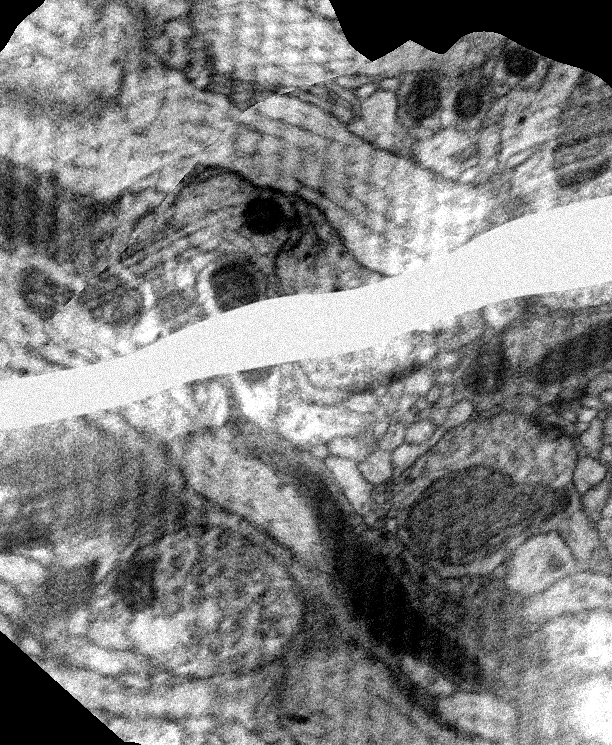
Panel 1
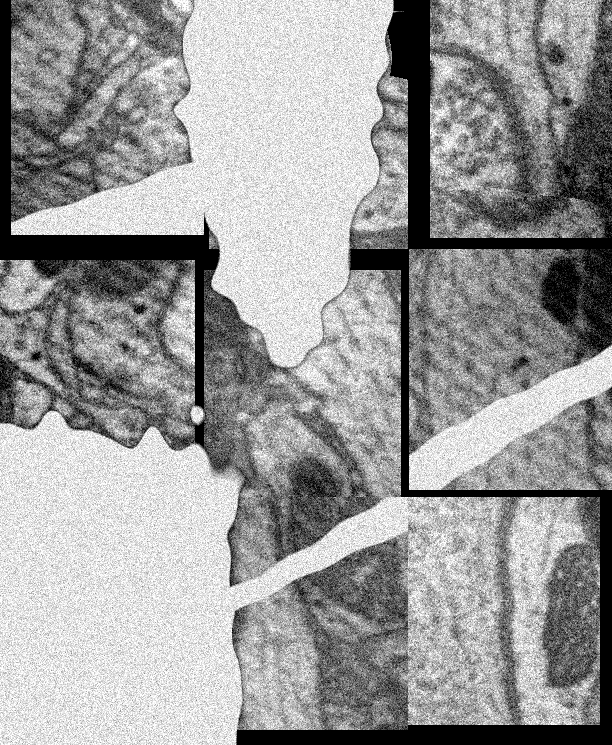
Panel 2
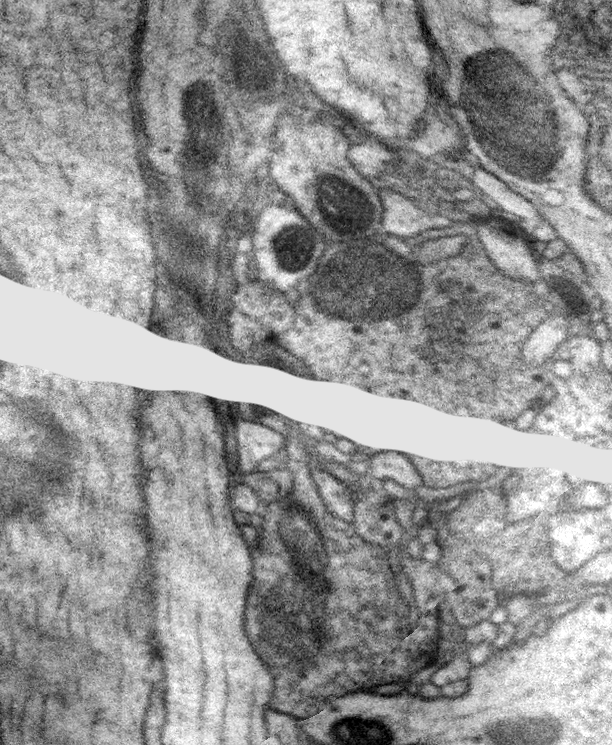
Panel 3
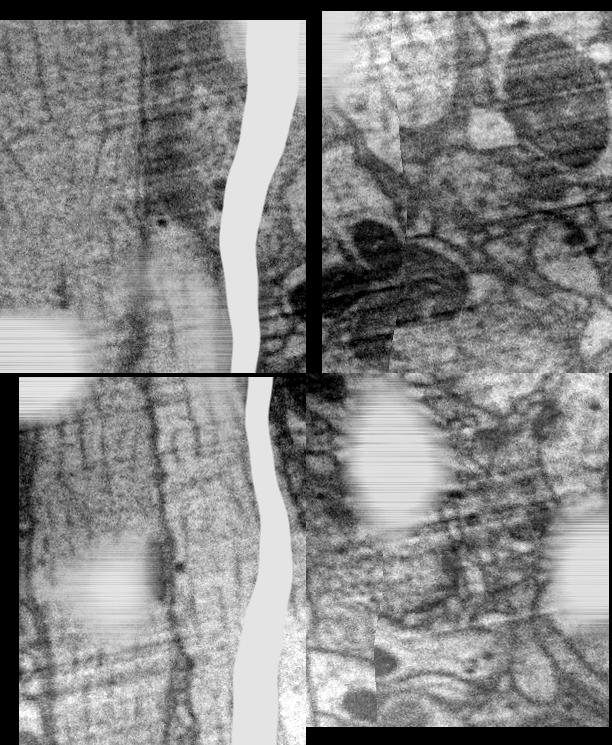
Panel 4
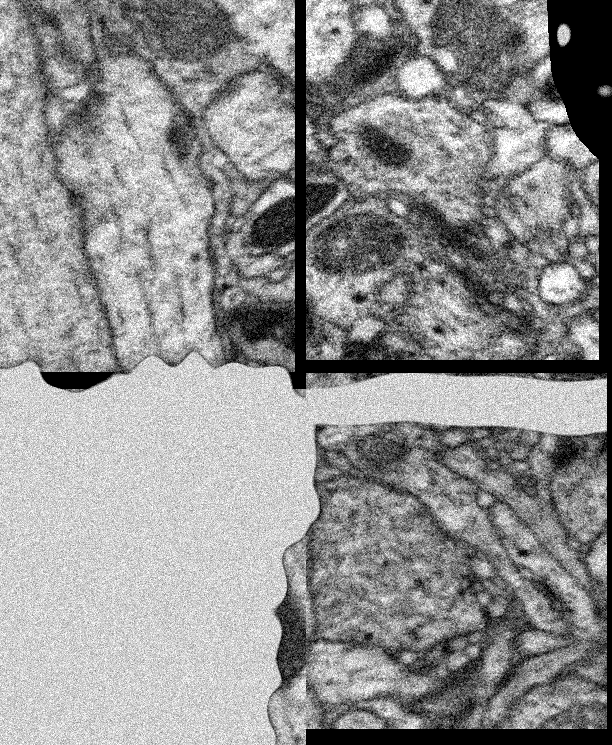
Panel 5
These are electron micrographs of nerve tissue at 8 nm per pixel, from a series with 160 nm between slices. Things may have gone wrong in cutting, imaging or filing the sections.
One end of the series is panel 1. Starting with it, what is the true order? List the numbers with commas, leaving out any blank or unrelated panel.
1, 2, 3, 4, 5

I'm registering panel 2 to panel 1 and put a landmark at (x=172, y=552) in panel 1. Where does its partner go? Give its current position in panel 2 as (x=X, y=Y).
(x=472, y=73)

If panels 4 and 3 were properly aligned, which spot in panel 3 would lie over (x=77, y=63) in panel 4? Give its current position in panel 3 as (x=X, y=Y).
(x=73, y=11)

